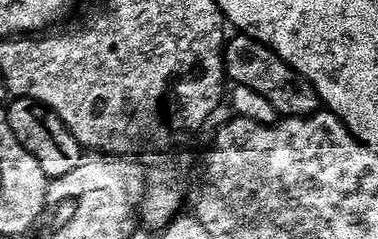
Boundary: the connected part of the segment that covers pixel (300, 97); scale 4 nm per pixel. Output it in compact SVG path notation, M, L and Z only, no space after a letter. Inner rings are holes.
M239 32L233 33L224 43L224 72L235 85L251 88L258 92L269 104L274 104L277 115L289 118L306 118L321 109L318 92L286 60L282 60L258 40L248 38ZM233 78L233 79L232 79Z

